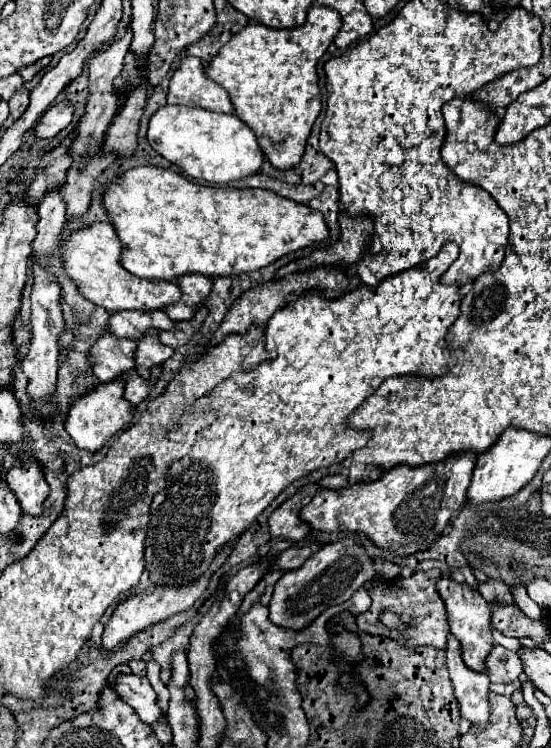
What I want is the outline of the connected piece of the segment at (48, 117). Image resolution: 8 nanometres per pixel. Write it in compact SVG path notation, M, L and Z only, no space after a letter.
M61 100L59 104L55 104L55 108L51 106L39 120L39 124L35 124L35 132L41 138L53 138L57 136L63 128L69 126L69 122L73 120L73 104L69 100Z

